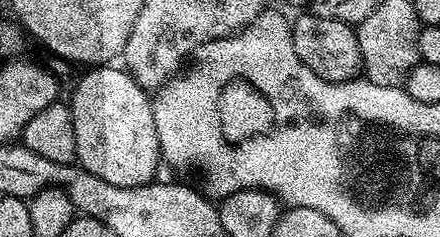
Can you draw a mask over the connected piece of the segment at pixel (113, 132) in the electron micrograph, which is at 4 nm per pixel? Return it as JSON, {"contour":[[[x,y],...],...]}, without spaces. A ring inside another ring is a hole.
{"contour":[[[91,67],[75,85],[69,104],[73,115],[73,135],[77,135],[77,161],[86,172],[105,179],[113,187],[141,187],[156,180],[161,154],[157,139],[157,123],[153,119],[155,106],[148,90],[143,89],[131,78],[126,68]]]}

